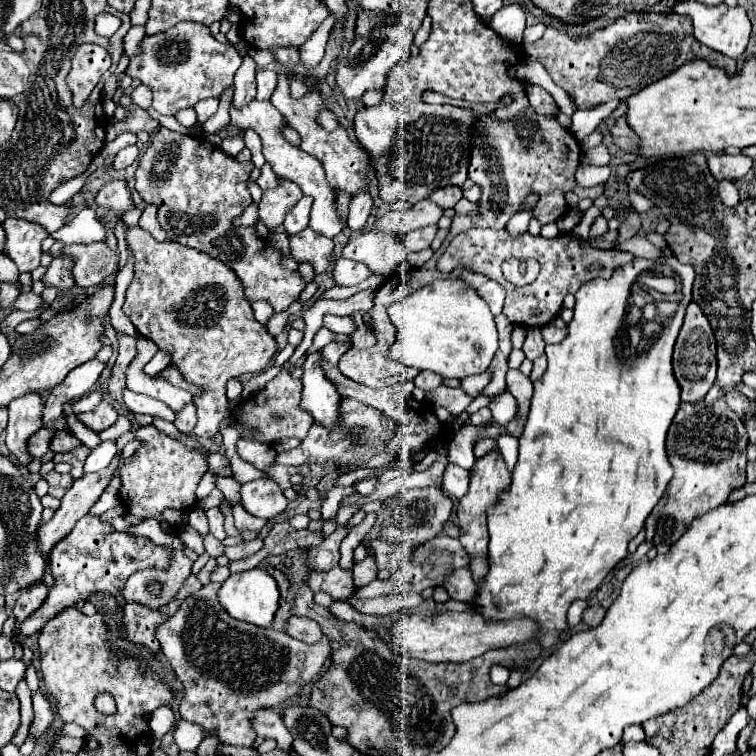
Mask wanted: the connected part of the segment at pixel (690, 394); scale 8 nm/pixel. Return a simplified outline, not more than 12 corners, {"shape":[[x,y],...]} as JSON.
{"shape":[[689,303],[675,343],[681,399],[701,401],[717,373],[715,335]]}

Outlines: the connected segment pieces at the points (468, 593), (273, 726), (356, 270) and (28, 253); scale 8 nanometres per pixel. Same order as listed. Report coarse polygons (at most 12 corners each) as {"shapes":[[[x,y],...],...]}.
{"shapes":[[[469,567],[455,569],[443,587],[455,601],[475,597]],[[277,709],[253,715],[259,737],[275,739],[277,747],[291,751],[291,733]],[[341,257],[335,261],[337,285],[357,285],[371,277],[363,263]],[[7,217],[5,253],[23,273],[39,267],[45,227]]]}

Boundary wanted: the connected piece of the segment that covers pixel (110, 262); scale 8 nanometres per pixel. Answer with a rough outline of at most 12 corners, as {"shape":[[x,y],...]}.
{"shape":[[107,243],[65,245],[75,257],[75,285],[89,289],[109,279],[117,253]]}

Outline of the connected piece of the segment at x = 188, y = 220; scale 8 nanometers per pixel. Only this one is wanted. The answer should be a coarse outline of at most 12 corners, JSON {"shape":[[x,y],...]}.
{"shape":[[159,127],[135,189],[171,241],[281,313],[299,273],[253,227],[251,161]]}

